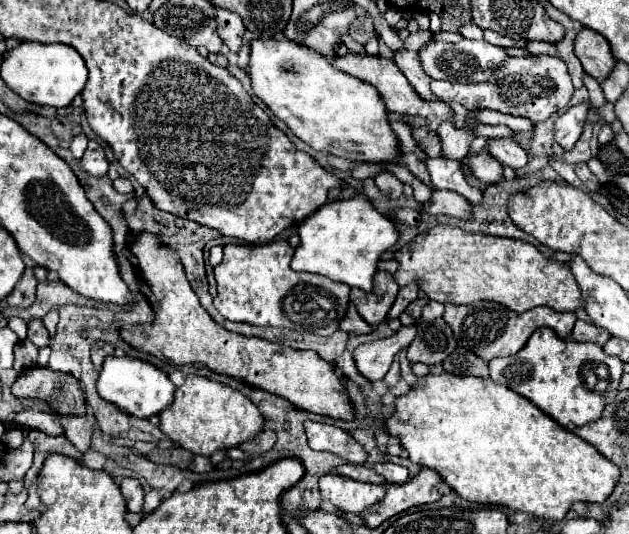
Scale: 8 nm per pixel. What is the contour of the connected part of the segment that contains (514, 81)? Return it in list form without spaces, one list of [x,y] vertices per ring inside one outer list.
[[[529,55],[529,57],[509,57],[487,83],[479,85],[459,85],[449,81],[431,81],[431,91],[441,101],[457,101],[465,109],[495,109],[509,115],[521,115],[535,123],[549,119],[555,111],[565,109],[571,95],[573,83],[567,73],[567,65],[551,55]]]

